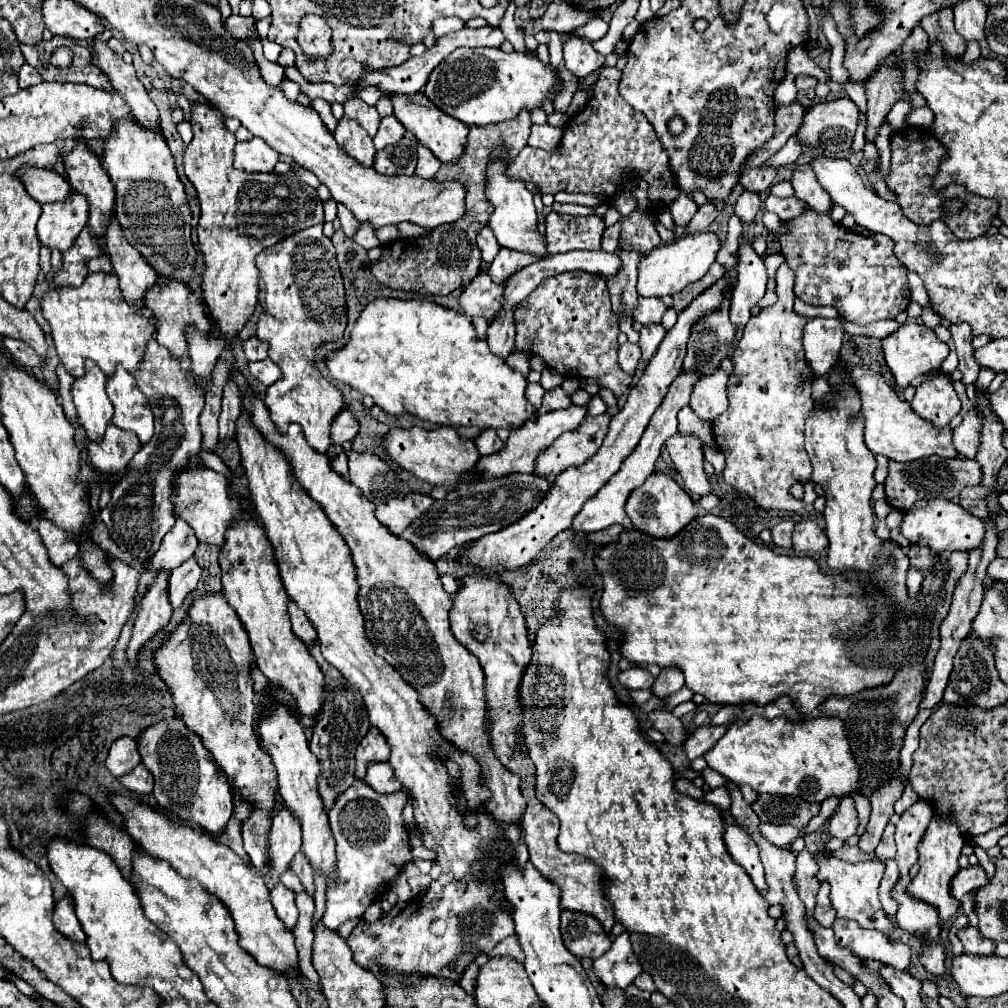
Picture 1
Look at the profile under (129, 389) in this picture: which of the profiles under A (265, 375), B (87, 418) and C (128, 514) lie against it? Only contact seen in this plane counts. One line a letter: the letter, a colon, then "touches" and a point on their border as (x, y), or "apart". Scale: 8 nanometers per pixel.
A: apart
B: touches (110, 400)
C: touches (148, 404)

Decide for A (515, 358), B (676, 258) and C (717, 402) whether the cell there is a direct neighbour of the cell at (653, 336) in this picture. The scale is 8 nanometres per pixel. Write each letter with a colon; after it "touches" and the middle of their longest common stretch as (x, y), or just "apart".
A: apart
B: apart
C: apart

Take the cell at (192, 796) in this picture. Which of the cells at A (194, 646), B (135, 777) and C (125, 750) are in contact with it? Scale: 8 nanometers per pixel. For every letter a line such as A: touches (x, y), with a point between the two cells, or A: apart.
A: touches (208, 752)
B: touches (150, 774)
C: touches (138, 751)

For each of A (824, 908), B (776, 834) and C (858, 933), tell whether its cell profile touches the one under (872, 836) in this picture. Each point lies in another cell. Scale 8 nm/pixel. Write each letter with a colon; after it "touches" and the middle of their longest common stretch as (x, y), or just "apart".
A: apart
B: apart
C: apart

